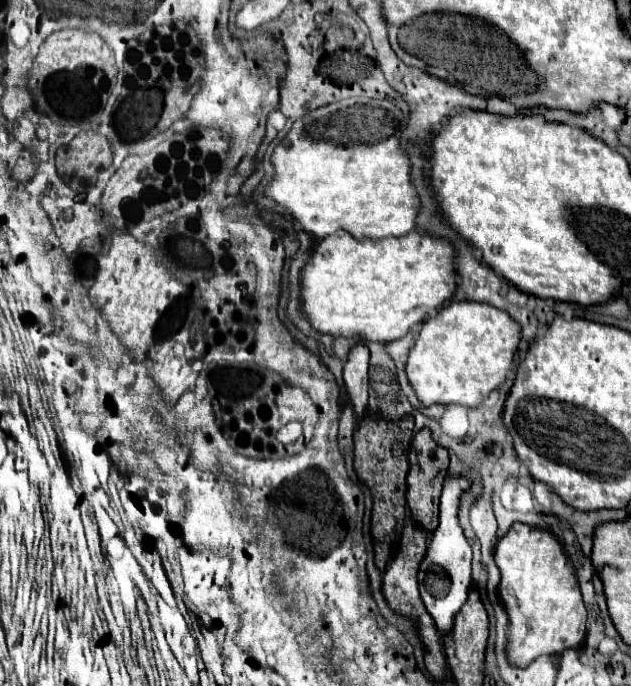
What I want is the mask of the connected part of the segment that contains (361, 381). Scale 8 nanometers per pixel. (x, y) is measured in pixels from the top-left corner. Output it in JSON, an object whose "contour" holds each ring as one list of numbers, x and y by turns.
{"contour":[[359,342,349,350,349,356,343,368,345,388,351,396,357,418,361,418,367,408,367,380,369,380,367,370,369,370,369,350,363,342]]}

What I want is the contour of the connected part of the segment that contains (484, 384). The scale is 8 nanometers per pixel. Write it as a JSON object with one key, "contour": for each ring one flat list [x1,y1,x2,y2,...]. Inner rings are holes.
{"contour":[[455,300,445,308,441,308,435,314,435,318,429,318,423,324,421,334,415,346,411,348,407,360,409,382,425,406,461,404,467,408,475,408,481,404,483,398,487,398,495,388,499,388,505,382,507,374,511,372,519,340,521,340,521,326,509,314,501,312,499,308,493,308,491,304]]}

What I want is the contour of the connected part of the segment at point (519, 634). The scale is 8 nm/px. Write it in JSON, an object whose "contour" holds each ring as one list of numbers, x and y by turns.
{"contour":[[515,522,499,540,495,562,501,570,499,594,509,614,507,640,509,660,513,664,525,666,537,656,561,654,567,648,583,644,587,632,587,610,577,576,555,534]]}

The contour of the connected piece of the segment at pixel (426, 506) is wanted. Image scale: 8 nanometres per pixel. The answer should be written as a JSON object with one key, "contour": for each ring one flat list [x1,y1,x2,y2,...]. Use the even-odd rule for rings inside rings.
{"contour":[[421,428,419,432,415,432,415,436,411,440,411,446,409,446,407,506,411,510,413,522,417,522,427,532,433,532,437,528,437,522,439,522,439,496,441,496,441,488,443,488,443,482,445,482,445,476,447,476,447,468,449,468,447,448,439,446,431,438,429,428]]}

